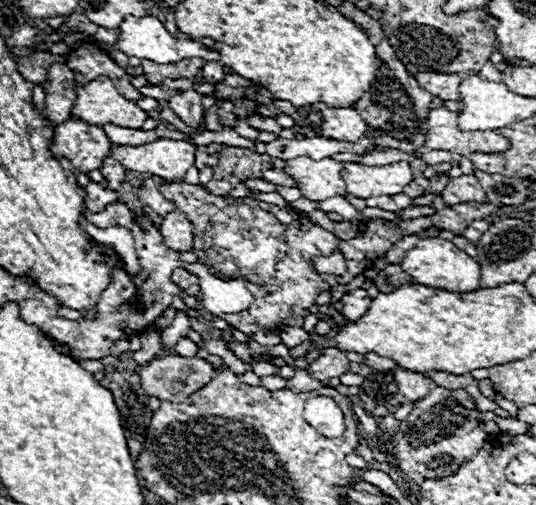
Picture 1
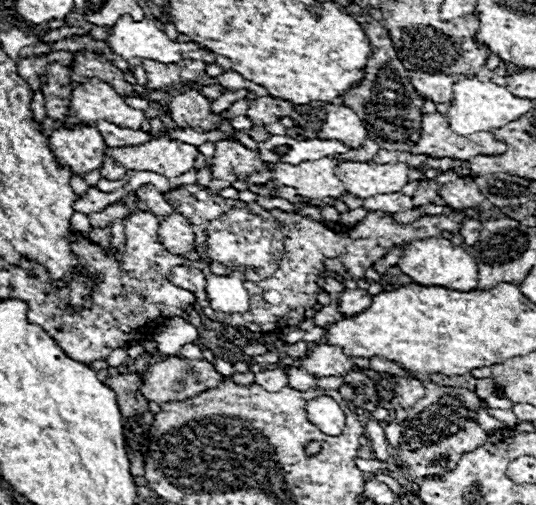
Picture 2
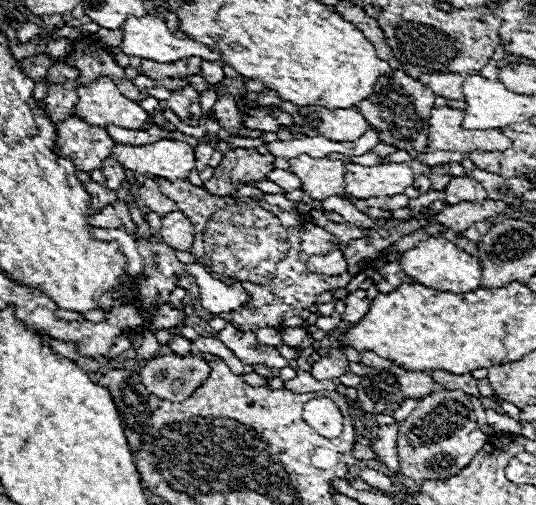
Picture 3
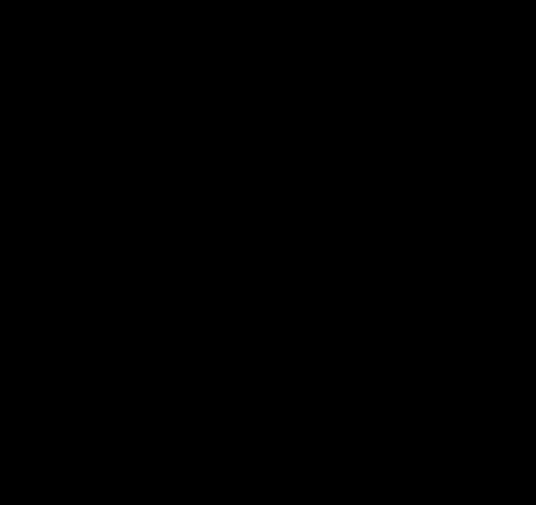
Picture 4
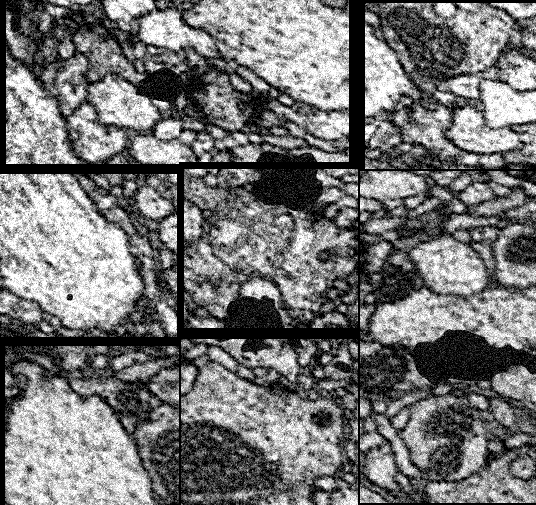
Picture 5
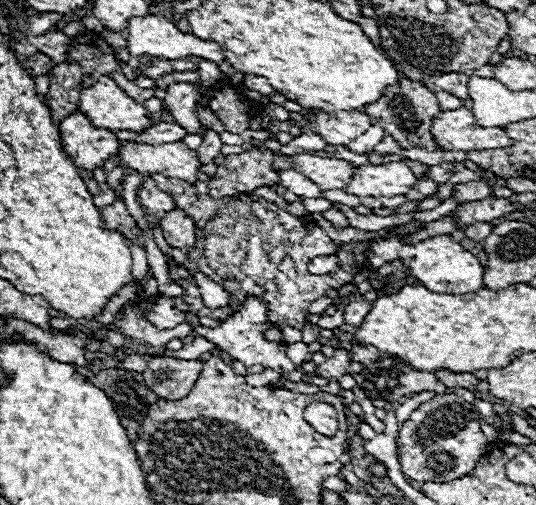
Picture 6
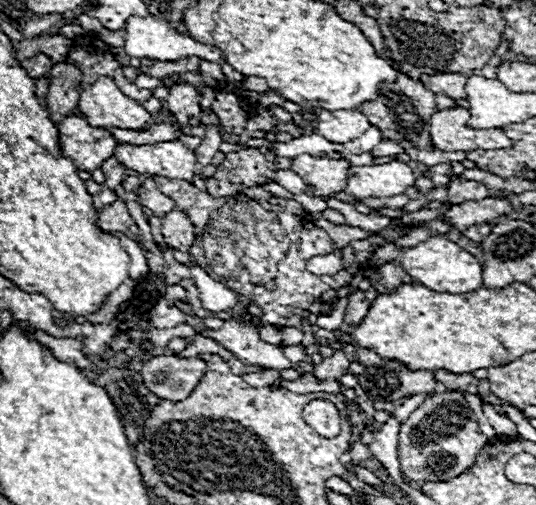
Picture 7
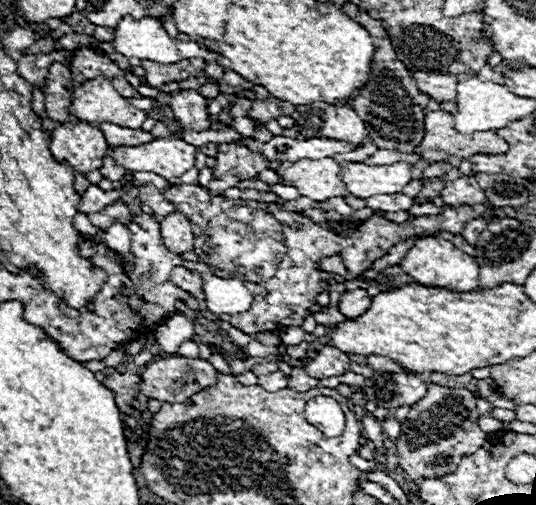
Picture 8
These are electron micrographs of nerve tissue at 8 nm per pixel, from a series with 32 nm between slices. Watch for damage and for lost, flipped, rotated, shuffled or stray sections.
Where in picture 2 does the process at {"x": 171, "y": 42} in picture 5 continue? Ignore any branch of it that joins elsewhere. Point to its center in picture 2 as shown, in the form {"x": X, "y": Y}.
{"x": 128, "y": 39}

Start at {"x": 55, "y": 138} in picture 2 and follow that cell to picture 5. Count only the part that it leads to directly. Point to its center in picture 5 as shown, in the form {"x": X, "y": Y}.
{"x": 95, "y": 142}

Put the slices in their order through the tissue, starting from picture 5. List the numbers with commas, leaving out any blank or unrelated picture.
5, 6, 7, 3, 1, 8, 2

